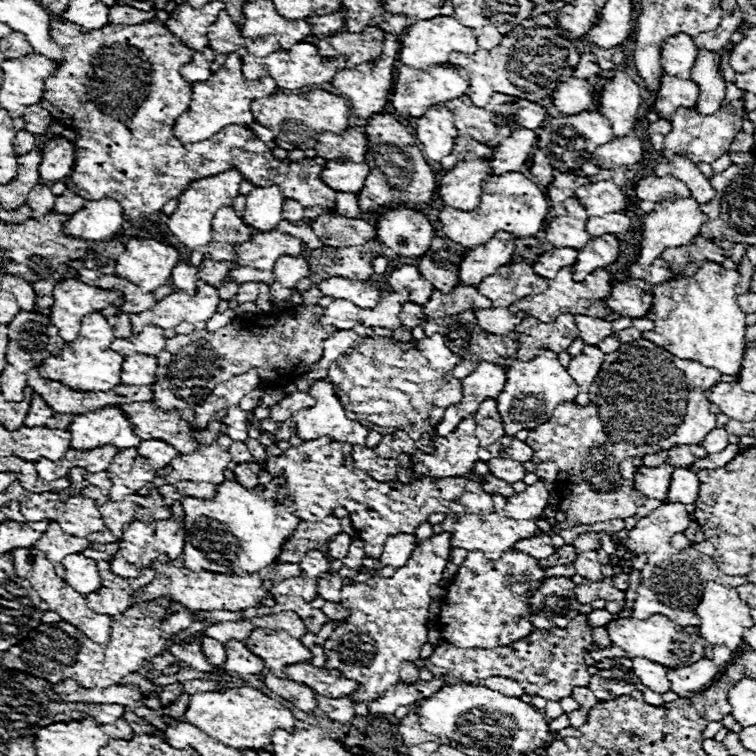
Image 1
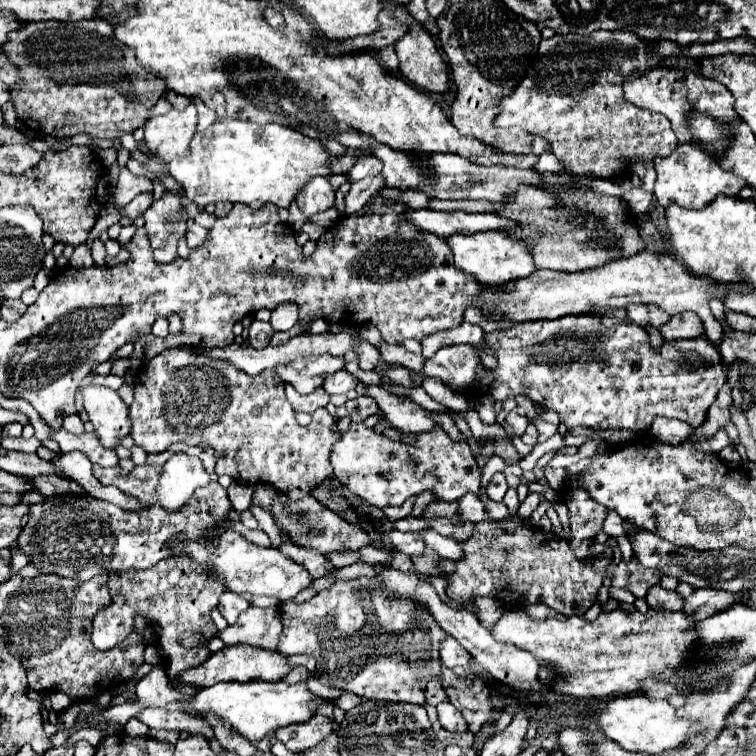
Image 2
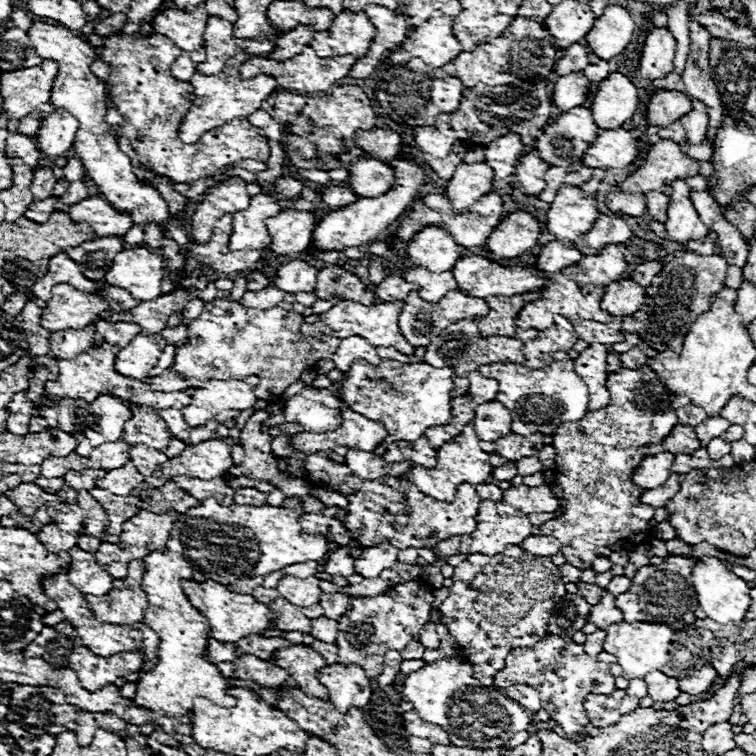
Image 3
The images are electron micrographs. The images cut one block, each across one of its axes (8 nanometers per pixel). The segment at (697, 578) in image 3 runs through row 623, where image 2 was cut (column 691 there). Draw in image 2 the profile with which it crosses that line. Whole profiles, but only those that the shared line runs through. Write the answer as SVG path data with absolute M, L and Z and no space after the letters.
M626 696L612 698L606 706L596 710L598 728L618 742L624 750L630 752L648 752L660 754L670 748L678 748L688 742L690 728L696 724L692 718L682 718L676 714L676 708L668 700L648 700L646 696Z

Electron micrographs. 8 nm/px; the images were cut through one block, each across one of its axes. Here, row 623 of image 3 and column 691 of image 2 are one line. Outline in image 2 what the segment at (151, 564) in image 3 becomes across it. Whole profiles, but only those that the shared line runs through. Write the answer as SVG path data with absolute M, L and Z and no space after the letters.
M680 144L670 156L656 158L654 168L658 180L654 185L654 196L660 206L668 206L668 202L676 202L684 208L704 206L704 202L712 202L716 194L738 194L746 184L740 176L722 170L698 144Z

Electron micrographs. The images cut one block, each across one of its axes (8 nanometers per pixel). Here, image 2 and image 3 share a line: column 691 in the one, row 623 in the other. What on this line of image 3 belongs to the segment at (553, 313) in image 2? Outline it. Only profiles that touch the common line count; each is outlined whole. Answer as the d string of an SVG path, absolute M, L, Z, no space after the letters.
M278 598L270 602L268 606L276 612L276 620L274 620L276 630L284 630L284 632L296 630L302 634L310 632L310 618L302 614L302 608L294 608L294 604L290 604L284 598Z

